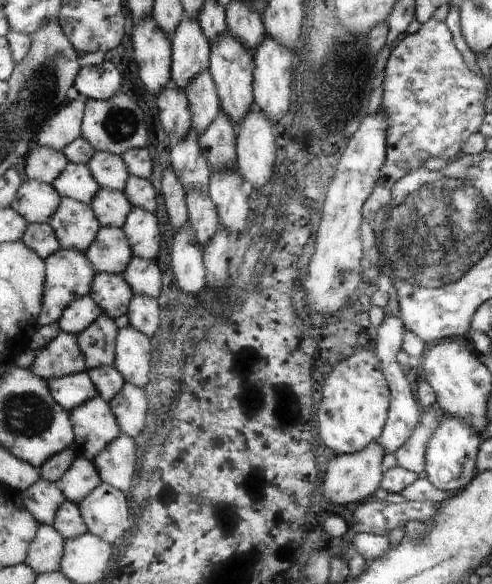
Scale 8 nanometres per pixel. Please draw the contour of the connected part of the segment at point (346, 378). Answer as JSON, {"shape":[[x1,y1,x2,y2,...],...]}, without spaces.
{"shape":[[360,350,334,366,322,384,322,402,318,408,318,434,322,434,324,444,334,450,334,456,362,452,385,432,393,400,386,379,381,362,370,350]]}

